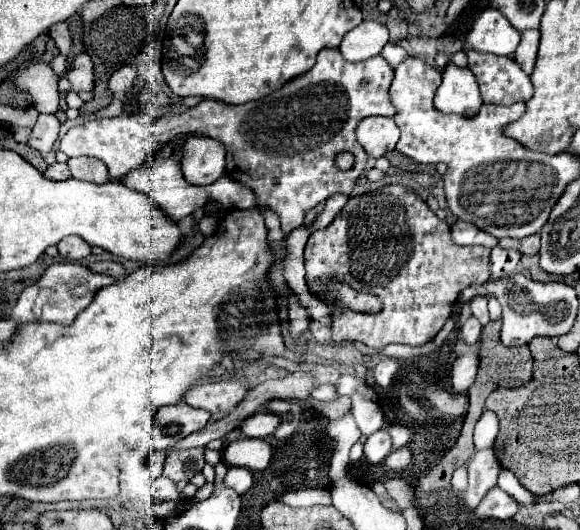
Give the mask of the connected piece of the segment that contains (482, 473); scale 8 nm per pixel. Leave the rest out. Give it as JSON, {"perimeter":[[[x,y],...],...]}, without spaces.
{"perimeter":[[[491,449],[487,451],[477,451],[473,459],[467,465],[469,469],[469,489],[461,493],[461,503],[469,509],[475,509],[479,501],[485,497],[485,493],[497,485],[497,475],[499,475],[499,461]]]}

